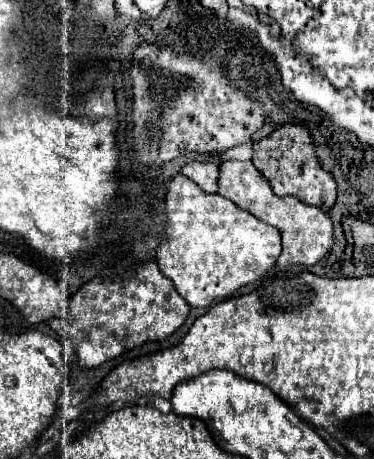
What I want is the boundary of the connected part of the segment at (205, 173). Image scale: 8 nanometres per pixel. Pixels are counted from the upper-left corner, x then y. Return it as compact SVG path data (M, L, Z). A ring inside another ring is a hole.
M190 162L182 168L182 174L186 174L192 182L200 186L206 194L218 192L218 164L214 162Z

